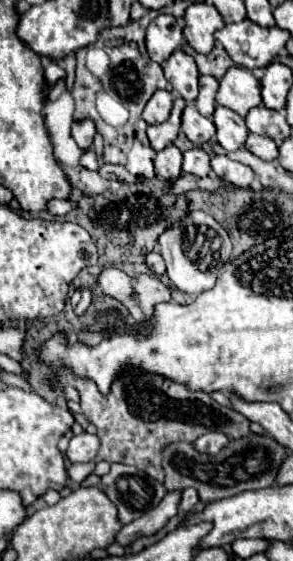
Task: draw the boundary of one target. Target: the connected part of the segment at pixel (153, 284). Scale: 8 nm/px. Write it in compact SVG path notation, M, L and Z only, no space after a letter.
M137 274L135 276L135 296L137 296L137 302L147 318L153 316L153 306L157 302L171 300L169 288L153 274Z

